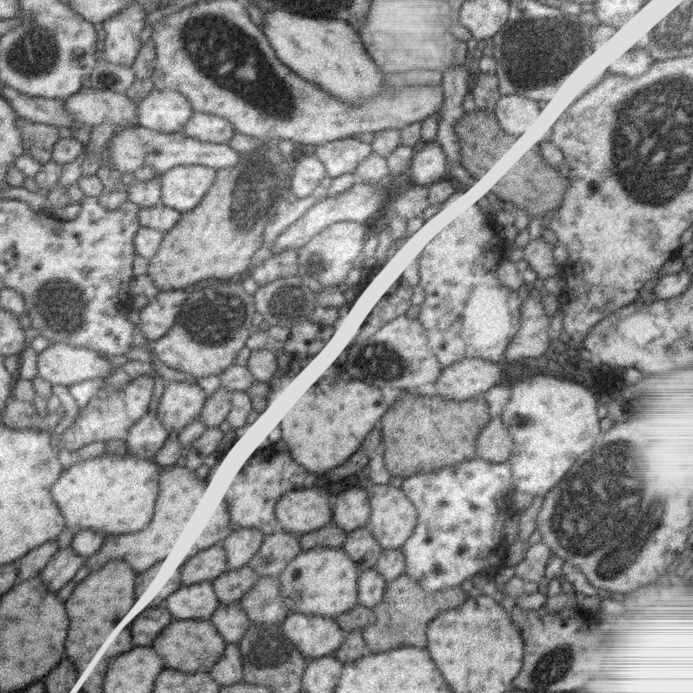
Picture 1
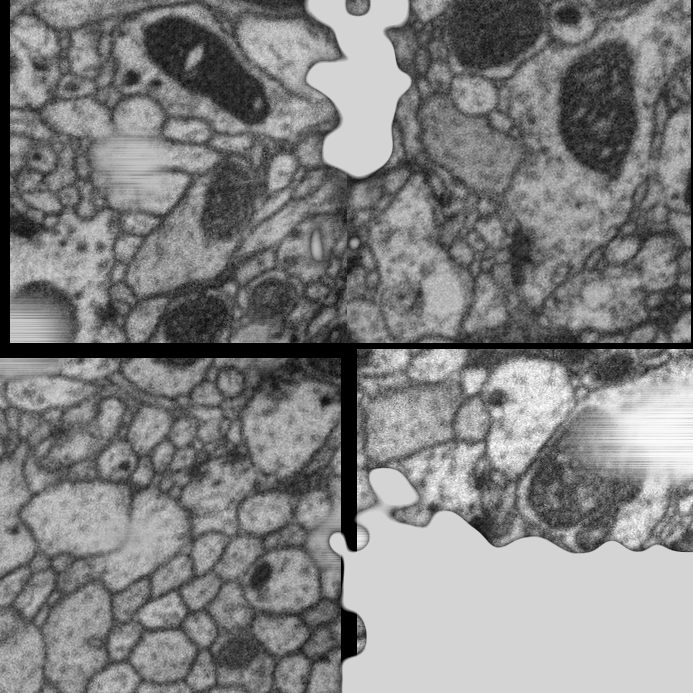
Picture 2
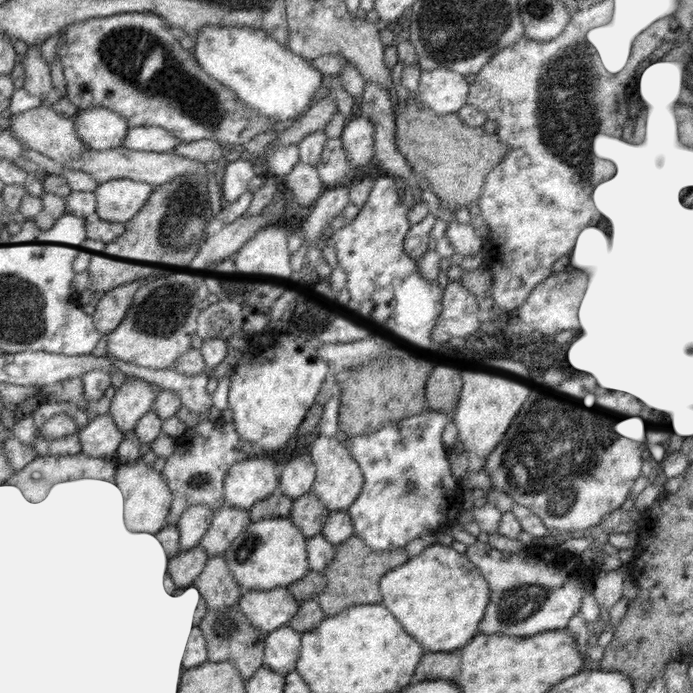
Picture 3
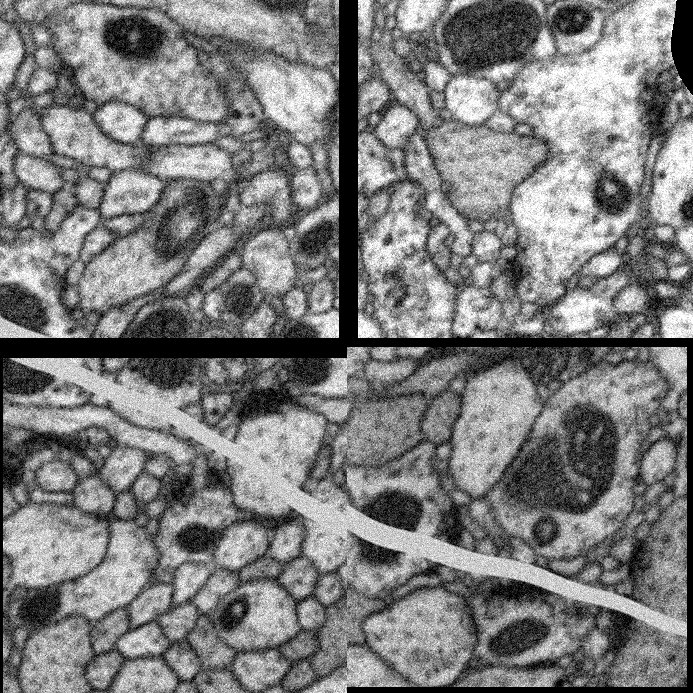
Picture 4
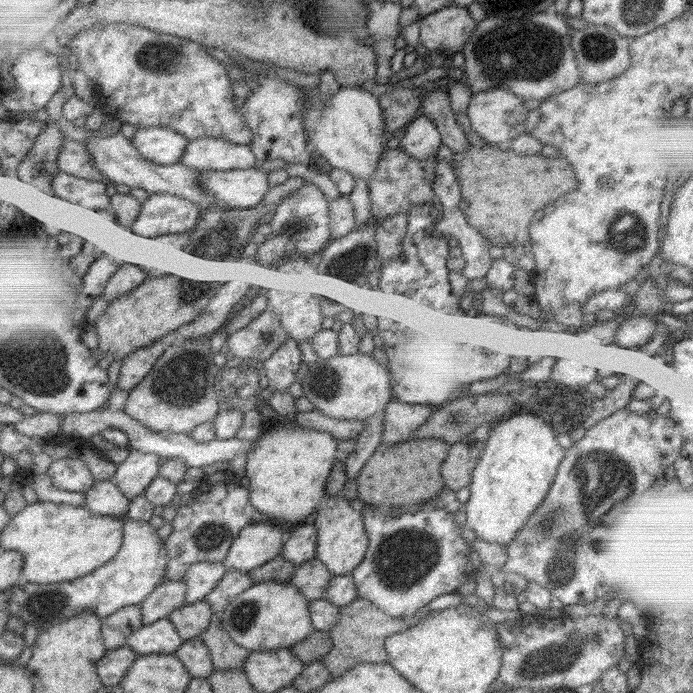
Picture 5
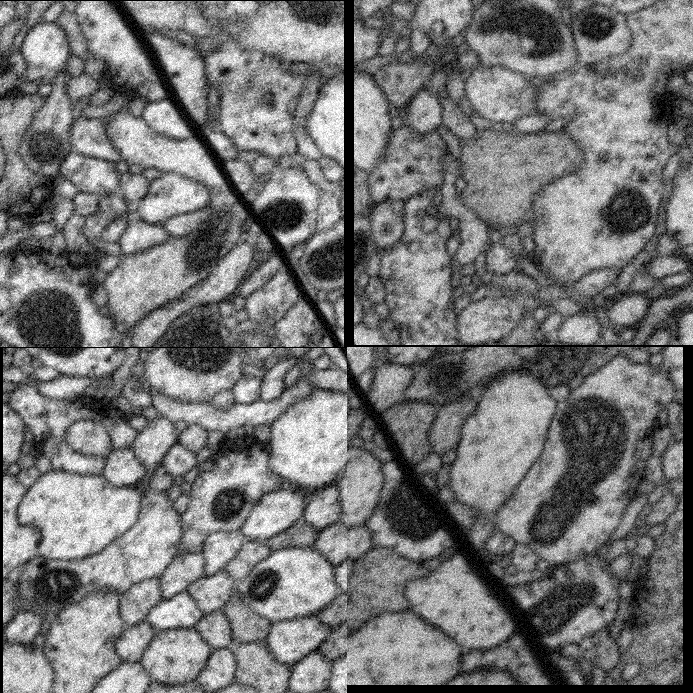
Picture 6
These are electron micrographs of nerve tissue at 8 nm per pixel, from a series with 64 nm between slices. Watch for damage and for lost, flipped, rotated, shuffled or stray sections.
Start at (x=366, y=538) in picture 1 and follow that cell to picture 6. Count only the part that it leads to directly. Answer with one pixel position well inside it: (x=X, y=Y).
(x=335, y=543)

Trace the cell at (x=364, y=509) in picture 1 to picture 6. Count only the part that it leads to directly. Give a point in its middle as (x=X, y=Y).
(x=322, y=510)

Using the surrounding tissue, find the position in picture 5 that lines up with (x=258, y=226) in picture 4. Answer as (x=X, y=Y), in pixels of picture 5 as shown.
(x=289, y=251)

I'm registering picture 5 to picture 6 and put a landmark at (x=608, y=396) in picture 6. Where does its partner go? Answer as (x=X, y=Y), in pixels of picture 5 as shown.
(x=615, y=447)

